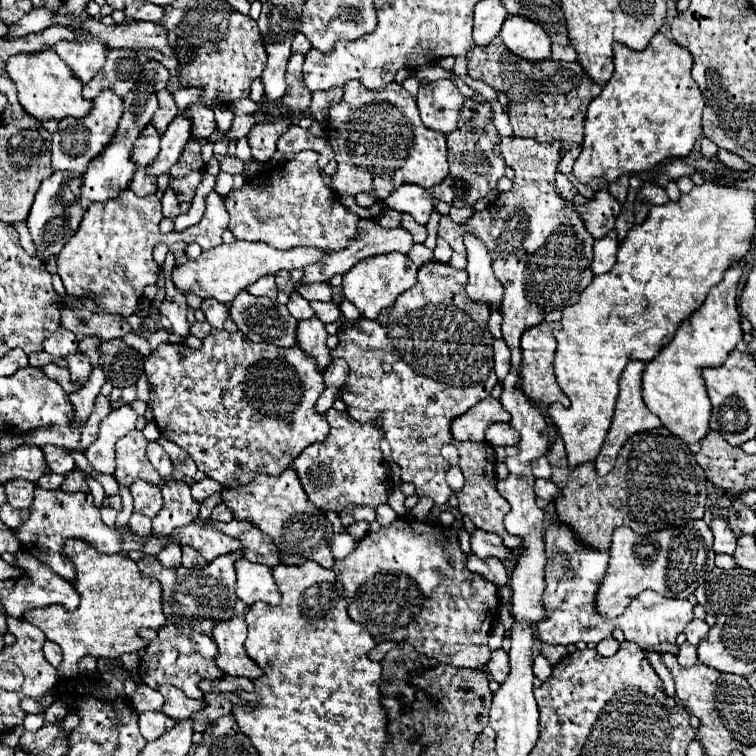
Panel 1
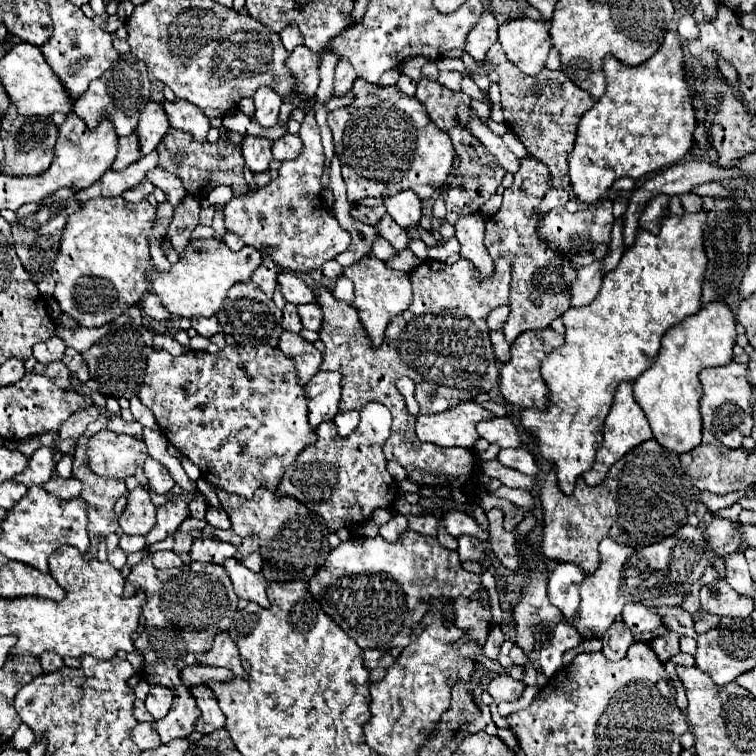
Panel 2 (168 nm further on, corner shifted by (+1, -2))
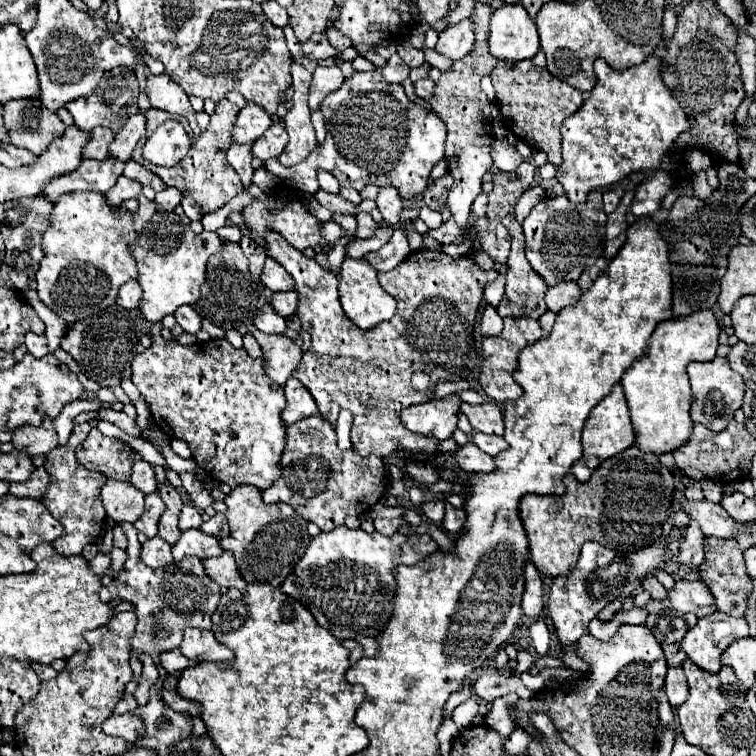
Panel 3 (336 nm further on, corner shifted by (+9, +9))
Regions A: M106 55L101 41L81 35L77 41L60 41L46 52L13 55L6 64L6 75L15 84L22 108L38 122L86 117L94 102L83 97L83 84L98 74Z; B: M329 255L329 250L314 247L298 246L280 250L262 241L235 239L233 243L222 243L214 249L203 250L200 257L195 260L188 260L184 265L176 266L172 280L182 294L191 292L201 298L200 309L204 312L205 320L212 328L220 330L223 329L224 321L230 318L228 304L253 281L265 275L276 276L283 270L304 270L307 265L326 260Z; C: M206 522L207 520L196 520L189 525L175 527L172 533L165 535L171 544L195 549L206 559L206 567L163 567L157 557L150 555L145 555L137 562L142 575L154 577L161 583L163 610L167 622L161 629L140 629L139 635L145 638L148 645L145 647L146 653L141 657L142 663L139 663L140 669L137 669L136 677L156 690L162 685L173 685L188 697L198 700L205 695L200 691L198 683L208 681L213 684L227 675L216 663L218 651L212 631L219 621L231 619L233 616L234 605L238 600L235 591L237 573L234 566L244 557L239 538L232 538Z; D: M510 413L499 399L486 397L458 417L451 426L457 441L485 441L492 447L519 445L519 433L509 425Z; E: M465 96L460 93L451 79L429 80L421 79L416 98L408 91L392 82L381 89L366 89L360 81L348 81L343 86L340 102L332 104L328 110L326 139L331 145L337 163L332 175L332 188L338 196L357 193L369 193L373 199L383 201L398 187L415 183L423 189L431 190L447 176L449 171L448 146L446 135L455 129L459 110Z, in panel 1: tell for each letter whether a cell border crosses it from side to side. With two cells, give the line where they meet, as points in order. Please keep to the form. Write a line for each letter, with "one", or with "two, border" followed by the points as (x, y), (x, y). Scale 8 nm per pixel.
A: two, border (53, 49), (67, 67), (82, 84)
B: two, border (201, 300), (212, 297), (227, 305)
C: two, border (240, 548), (238, 547), (231, 552), (218, 555), (207, 562)
D: two, border (508, 423), (494, 422), (484, 432), (485, 439)
E: two, border (415, 98), (421, 121), (426, 126), (433, 130), (438, 130), (445, 135)

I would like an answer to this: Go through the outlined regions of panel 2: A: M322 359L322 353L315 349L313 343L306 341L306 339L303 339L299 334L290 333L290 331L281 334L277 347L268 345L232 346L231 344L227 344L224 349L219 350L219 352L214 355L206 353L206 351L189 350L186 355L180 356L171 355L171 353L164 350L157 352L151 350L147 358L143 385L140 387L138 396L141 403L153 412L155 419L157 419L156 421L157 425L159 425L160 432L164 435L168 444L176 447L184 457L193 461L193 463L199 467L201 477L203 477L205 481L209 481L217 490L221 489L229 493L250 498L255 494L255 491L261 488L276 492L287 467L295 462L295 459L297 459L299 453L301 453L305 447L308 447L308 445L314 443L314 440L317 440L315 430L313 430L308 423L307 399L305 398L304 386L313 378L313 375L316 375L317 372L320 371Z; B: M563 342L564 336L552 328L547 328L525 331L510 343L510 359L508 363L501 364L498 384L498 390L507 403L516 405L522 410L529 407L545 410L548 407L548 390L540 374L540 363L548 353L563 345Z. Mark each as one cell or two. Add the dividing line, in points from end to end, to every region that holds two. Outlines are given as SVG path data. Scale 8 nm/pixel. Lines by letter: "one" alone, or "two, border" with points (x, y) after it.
A: two, border (278, 345), (280, 352), (293, 362), (296, 380), (303, 386)
B: one

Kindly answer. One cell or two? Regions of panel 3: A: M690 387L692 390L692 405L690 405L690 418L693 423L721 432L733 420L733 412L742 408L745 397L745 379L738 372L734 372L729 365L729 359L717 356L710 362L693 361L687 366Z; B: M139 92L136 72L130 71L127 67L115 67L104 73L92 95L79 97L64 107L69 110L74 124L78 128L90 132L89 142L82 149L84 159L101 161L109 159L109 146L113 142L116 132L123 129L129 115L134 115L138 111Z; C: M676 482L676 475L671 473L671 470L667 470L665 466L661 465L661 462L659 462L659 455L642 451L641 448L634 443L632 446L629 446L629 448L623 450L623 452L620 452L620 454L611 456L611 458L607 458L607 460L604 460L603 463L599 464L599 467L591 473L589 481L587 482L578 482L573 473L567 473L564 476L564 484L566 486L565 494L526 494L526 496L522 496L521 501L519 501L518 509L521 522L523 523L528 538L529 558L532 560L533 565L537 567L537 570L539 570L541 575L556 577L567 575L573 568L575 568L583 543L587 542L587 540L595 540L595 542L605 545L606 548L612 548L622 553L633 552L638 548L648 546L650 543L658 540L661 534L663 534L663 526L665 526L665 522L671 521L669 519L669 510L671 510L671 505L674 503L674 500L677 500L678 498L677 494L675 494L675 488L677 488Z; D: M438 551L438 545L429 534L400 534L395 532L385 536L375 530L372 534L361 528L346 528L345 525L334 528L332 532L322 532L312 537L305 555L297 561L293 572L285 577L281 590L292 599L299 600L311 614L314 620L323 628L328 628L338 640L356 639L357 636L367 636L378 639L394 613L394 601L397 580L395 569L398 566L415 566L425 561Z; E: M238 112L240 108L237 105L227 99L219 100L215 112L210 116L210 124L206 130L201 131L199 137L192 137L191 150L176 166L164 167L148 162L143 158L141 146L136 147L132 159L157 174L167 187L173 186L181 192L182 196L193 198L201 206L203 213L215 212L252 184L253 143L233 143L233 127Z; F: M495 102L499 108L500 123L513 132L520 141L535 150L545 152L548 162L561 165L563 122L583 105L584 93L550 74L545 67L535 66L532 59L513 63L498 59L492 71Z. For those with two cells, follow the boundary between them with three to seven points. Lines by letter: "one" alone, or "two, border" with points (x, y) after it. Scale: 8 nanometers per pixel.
A: one
B: two, border (89, 131), (93, 127), (101, 125), (109, 127), (115, 133)
C: one
D: one
E: two, border (232, 142), (226, 150), (226, 159), (239, 176), (244, 188)
F: one

